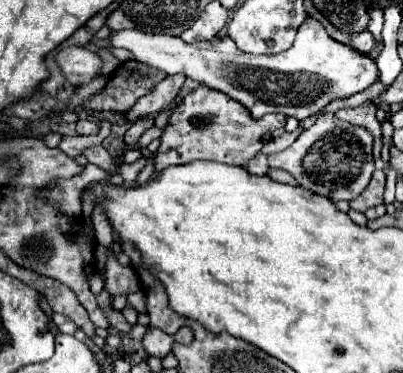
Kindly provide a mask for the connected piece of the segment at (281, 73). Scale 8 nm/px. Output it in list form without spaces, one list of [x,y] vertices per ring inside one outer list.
[[[306,18],[300,24],[294,44],[282,54],[252,56],[242,52],[228,36],[186,44],[176,36],[148,34],[140,30],[112,32],[110,44],[130,50],[134,58],[146,66],[166,74],[184,74],[228,94],[248,108],[254,118],[262,118],[268,112],[282,112],[284,116],[304,120],[320,112],[328,102],[362,92],[378,80],[378,66],[370,56],[332,40],[324,26],[314,18]]]

